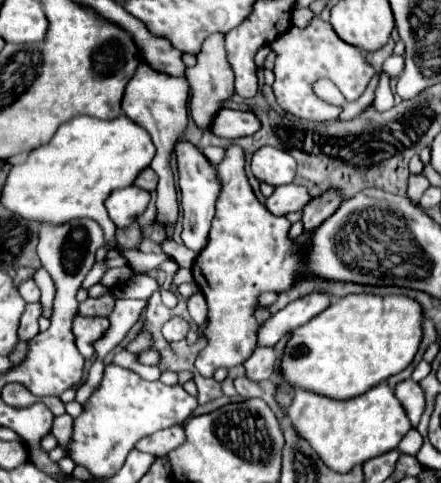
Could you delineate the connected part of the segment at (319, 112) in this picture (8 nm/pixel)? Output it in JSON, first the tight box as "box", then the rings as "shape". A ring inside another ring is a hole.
{"box":[270,16,376,122],"shape":[[[318,16],[312,18],[306,28],[290,26],[286,34],[278,36],[270,44],[270,48],[276,52],[276,60],[274,60],[276,82],[272,84],[276,102],[284,112],[294,114],[298,118],[306,118],[306,120],[328,122],[328,120],[336,120],[338,114],[342,112],[340,106],[328,104],[314,94],[314,90],[312,90],[314,82],[318,82],[320,78],[332,80],[338,86],[338,90],[342,92],[342,96],[348,102],[354,102],[364,94],[368,82],[376,74],[376,70],[366,62],[364,52],[360,48],[354,48],[352,44],[346,44],[334,32],[334,28]]]}

